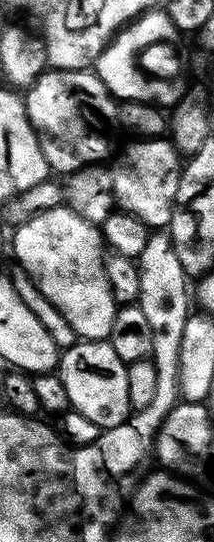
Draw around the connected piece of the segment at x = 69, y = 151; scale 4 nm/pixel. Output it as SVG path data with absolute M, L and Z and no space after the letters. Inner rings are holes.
M55 71L44 78L26 102L27 118L33 127L33 135L37 135L37 143L41 143L41 151L45 151L45 159L52 170L60 169L64 175L71 175L79 169L100 166L117 147L121 136L117 119L119 102L103 79L102 76L87 72Z

